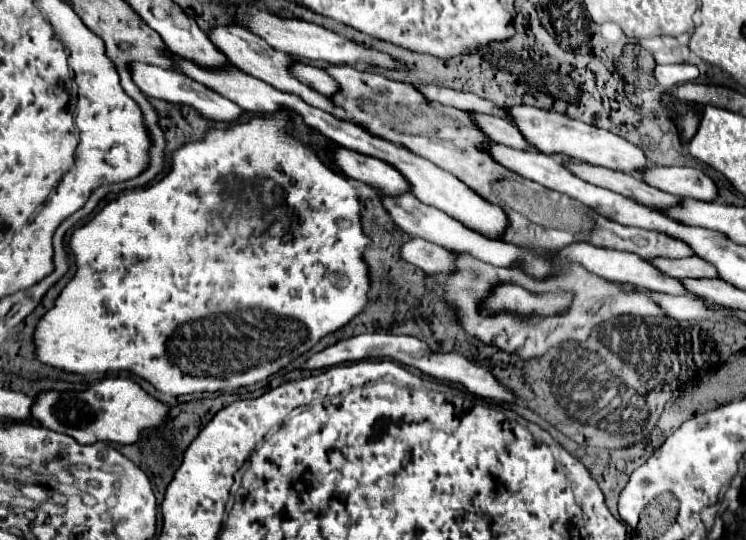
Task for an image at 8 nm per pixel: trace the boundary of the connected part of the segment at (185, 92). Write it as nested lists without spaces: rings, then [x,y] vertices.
[[[130,63],[130,73],[132,73],[134,83],[136,83],[148,97],[194,107],[194,109],[198,111],[198,115],[202,115],[204,119],[218,121],[218,123],[234,123],[234,121],[240,119],[242,113],[244,113],[244,109],[240,109],[240,107],[238,107],[236,103],[232,103],[230,99],[218,95],[218,93],[212,91],[210,87],[206,87],[206,85],[202,85],[202,83],[198,83],[198,81],[186,77],[186,75],[180,75],[180,73],[174,73],[174,71],[166,71],[166,69],[160,69],[160,67],[152,67],[152,65],[146,65],[146,63]]]

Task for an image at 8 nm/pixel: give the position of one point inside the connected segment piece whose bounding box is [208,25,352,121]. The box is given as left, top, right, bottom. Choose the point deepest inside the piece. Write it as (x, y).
(248, 52)

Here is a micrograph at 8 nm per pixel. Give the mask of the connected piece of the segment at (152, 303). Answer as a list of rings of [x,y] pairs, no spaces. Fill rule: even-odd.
[[[274,115],[272,117],[252,117],[242,125],[232,125],[226,131],[220,129],[218,145],[210,145],[210,143],[184,145],[188,149],[180,149],[174,153],[174,155],[186,155],[188,161],[184,161],[186,163],[184,167],[182,165],[174,167],[162,181],[152,183],[150,187],[120,193],[100,213],[96,213],[96,217],[92,217],[84,227],[76,229],[70,239],[70,249],[76,257],[78,271],[76,271],[74,279],[58,295],[54,307],[40,319],[40,323],[36,327],[36,333],[34,333],[36,357],[46,365],[52,365],[52,367],[58,367],[58,369],[64,369],[70,373],[80,373],[80,375],[86,375],[92,371],[94,373],[130,371],[130,373],[150,381],[158,391],[172,393],[172,395],[186,395],[186,393],[196,393],[196,391],[218,391],[218,389],[234,391],[238,387],[248,387],[252,383],[266,379],[268,375],[286,367],[290,361],[298,359],[302,353],[310,351],[314,347],[314,343],[318,343],[324,335],[334,333],[340,327],[344,327],[348,321],[352,321],[362,311],[362,307],[366,303],[368,285],[370,285],[368,265],[362,259],[364,247],[370,243],[370,239],[364,235],[364,231],[360,227],[358,193],[344,175],[340,175],[338,171],[328,167],[310,147],[306,147],[298,139],[290,137],[286,133],[286,125],[288,125],[286,117],[274,117]],[[228,173],[234,173],[248,183],[258,179],[258,181],[262,181],[262,189],[266,189],[266,191],[280,185],[282,193],[284,193],[284,201],[278,203],[274,209],[270,209],[274,223],[268,227],[266,233],[256,231],[256,233],[250,233],[248,237],[236,237],[230,245],[224,245],[216,237],[220,233],[214,229],[216,215],[210,213],[210,209],[218,203],[220,181],[226,179]]]

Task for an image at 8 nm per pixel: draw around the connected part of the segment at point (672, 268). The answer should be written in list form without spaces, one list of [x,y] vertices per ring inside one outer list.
[[[686,257],[686,259],[652,259],[652,265],[656,265],[660,271],[664,271],[670,277],[676,279],[708,279],[708,277],[720,277],[716,267],[712,263],[700,259],[700,257]]]

